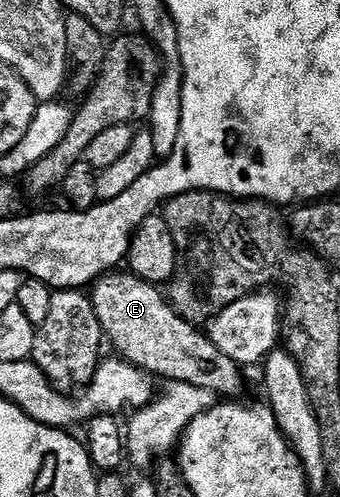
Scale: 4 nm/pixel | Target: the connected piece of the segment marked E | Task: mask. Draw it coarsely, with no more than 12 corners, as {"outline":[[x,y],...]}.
{"outline":[[112,271],[89,296],[152,378],[239,399],[244,370],[156,286]]}

